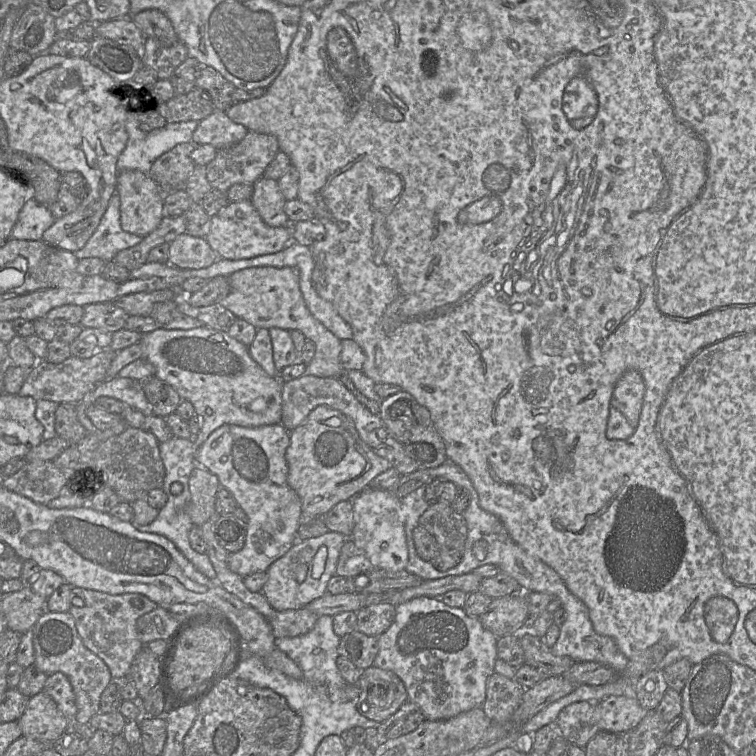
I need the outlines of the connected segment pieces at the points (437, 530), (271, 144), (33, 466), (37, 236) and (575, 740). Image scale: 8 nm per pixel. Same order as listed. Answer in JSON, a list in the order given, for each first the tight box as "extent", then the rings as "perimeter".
[{"extent":[419,501,468,571],"perimeter":[[[436,501],[421,515],[419,525],[435,538],[438,555],[432,561],[439,571],[447,571],[459,564],[462,559],[468,529],[465,518],[451,505]]]},{"extent":[206,130,280,191],"perimeter":[[[248,130],[240,142],[218,149],[215,158],[206,166],[206,176],[211,187],[220,191],[237,183],[254,184],[280,151],[277,138],[273,135]]]},{"extent":[2,461,66,505],"perimeter":[[[30,461],[14,475],[4,479],[2,486],[32,501],[48,505],[60,495],[66,484],[63,471],[53,461]]]},{"extent":[11,198,56,240],"perimeter":[[[27,198],[12,229],[11,237],[18,240],[42,240],[44,232],[56,219],[49,207]]]},{"extent":[556,701,600,748],"perimeter":[[[590,701],[572,703],[561,710],[556,724],[570,744],[585,748],[600,732],[598,705]]]}]

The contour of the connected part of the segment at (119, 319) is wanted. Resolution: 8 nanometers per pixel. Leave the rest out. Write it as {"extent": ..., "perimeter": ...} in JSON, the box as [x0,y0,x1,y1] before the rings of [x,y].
{"extent":[80,302,129,333],"perimeter":[[[112,302],[94,303],[84,306],[84,313],[80,321],[83,328],[95,328],[114,333],[122,328],[129,315],[113,305]]]}

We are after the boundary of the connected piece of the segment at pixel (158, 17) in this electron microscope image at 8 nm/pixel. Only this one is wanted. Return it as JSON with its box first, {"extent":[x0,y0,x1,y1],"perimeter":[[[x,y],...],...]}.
{"extent":[132,10,179,46],"perimeter":[[[143,10],[132,20],[146,38],[155,38],[165,46],[171,46],[179,41],[170,20],[159,10]]]}

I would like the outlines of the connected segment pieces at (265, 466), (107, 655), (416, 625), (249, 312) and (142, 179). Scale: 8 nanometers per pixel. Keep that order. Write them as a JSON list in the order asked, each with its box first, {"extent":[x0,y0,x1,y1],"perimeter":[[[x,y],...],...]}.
[{"extent":[196,423,302,577],"perimeter":[[[281,423],[259,427],[243,427],[224,424],[214,430],[196,452],[196,465],[207,469],[218,477],[220,485],[228,489],[239,507],[248,516],[247,535],[244,547],[228,557],[230,570],[246,577],[255,572],[264,572],[281,558],[298,540],[301,526],[302,503],[297,493],[288,485],[286,450],[290,443],[290,431]]]},{"extent":[69,586,159,678],"perimeter":[[[72,586],[72,606],[69,613],[74,617],[76,628],[84,645],[98,655],[109,667],[113,678],[129,676],[131,664],[138,653],[145,647],[137,632],[137,620],[159,605],[140,593],[111,595],[96,590]]]},{"extent":[374,597,498,720],"perimeter":[[[419,597],[410,601],[401,603],[396,607],[396,616],[391,626],[379,637],[379,651],[374,660],[374,665],[394,672],[404,683],[408,692],[410,701],[417,704],[423,711],[424,716],[428,720],[446,720],[453,718],[463,712],[467,712],[474,708],[481,708],[486,700],[487,681],[489,677],[495,673],[495,662],[497,655],[498,638],[489,630],[487,630],[477,617],[466,614],[464,608],[455,608],[447,606],[441,598]]]},{"extent":[219,267,345,377],"perimeter":[[[251,267],[228,276],[230,291],[219,303],[237,318],[243,319],[257,329],[277,327],[299,330],[314,342],[316,352],[307,365],[306,374],[317,377],[337,377],[345,372],[340,361],[342,340],[337,338],[309,311],[300,290],[300,276],[294,267]]]},{"extent":[116,170,164,237],"perimeter":[[[138,170],[121,171],[116,193],[120,198],[120,223],[123,230],[145,237],[164,217],[164,195],[150,176]]]}]

